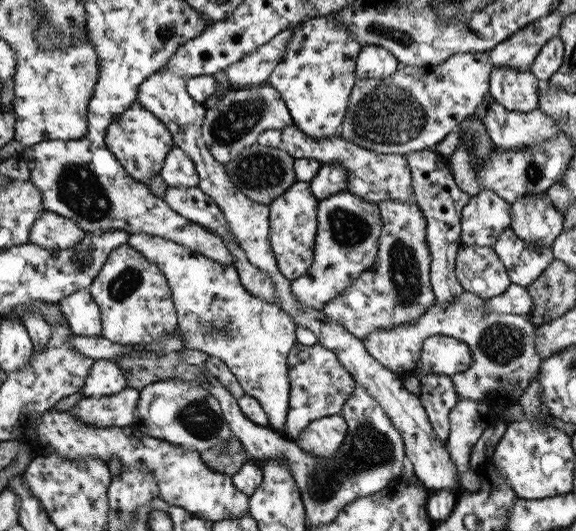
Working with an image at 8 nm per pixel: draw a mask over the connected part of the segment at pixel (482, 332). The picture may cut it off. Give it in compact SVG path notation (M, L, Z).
M464 291L460 299L440 305L435 300L414 323L392 329L377 329L364 339L365 348L374 359L390 371L401 375L417 365L427 337L442 334L466 342L473 354L473 365L463 373L453 375L452 383L459 398L485 401L491 394L514 395L521 398L525 387L540 372L543 359L537 351L537 326L526 315L494 313L486 309L484 297Z

